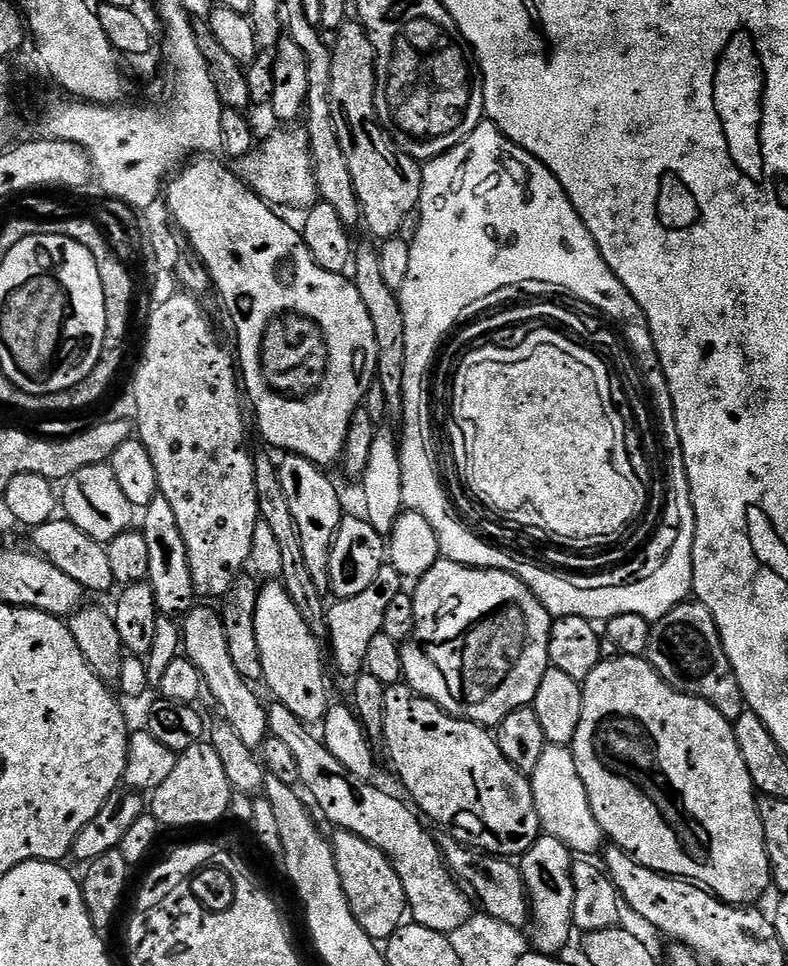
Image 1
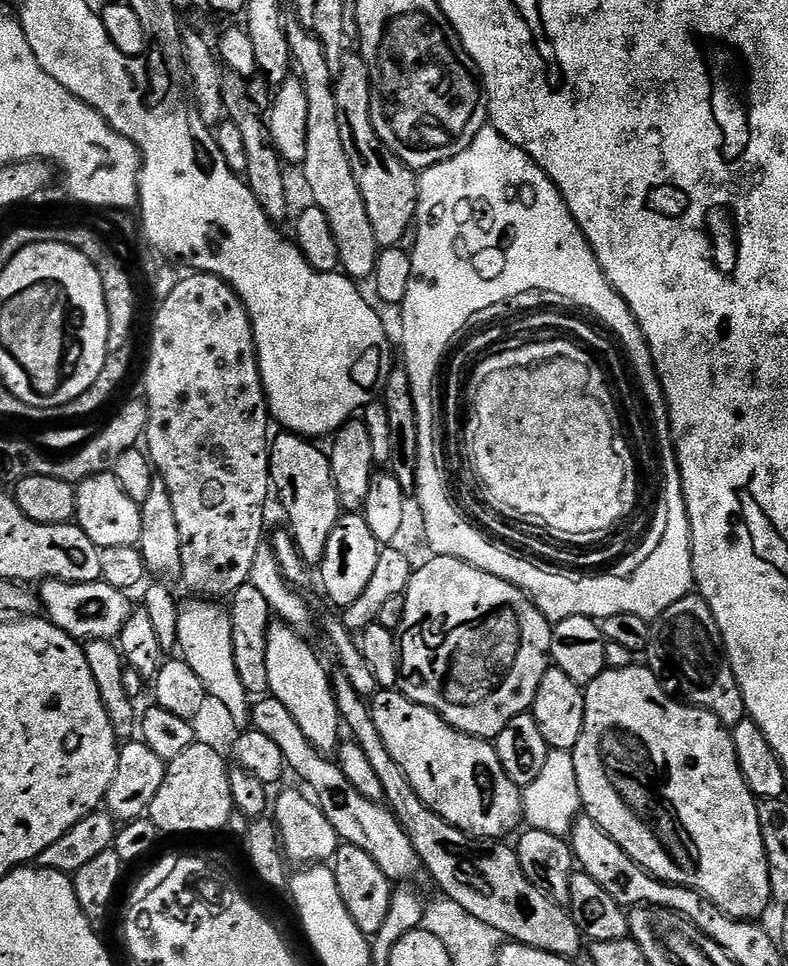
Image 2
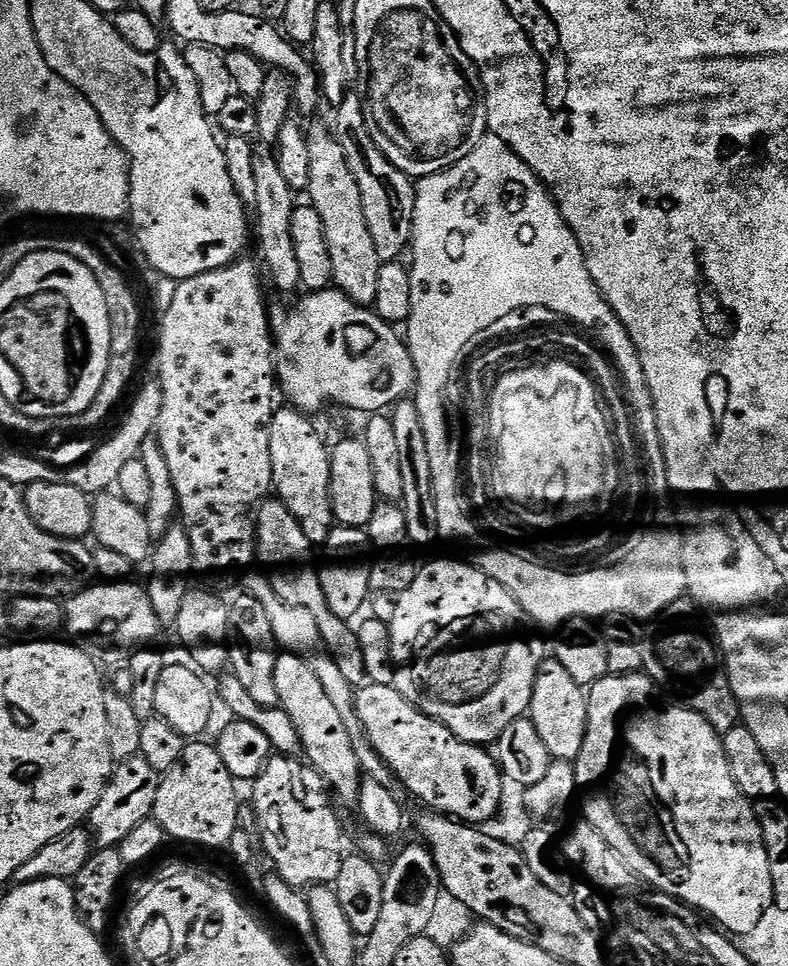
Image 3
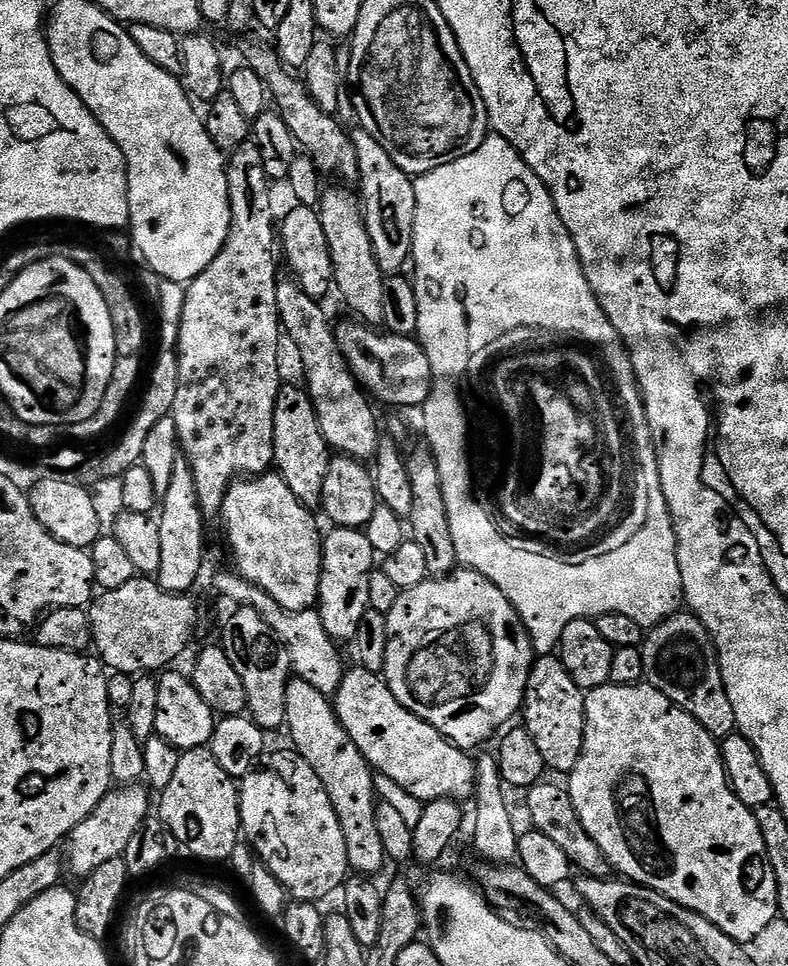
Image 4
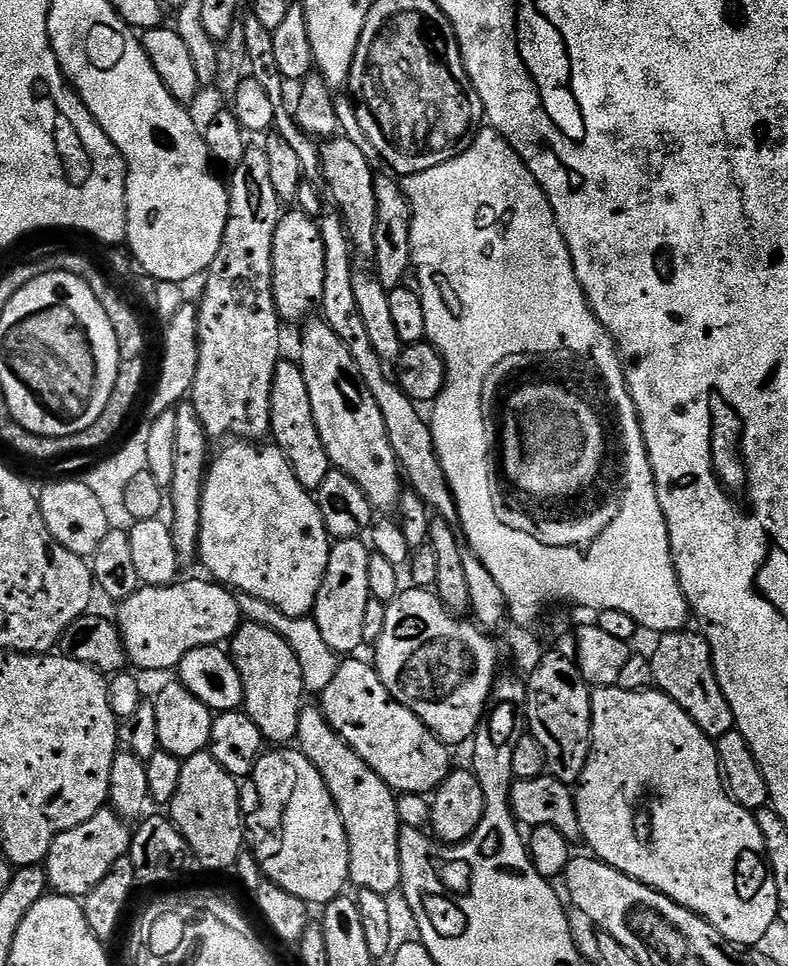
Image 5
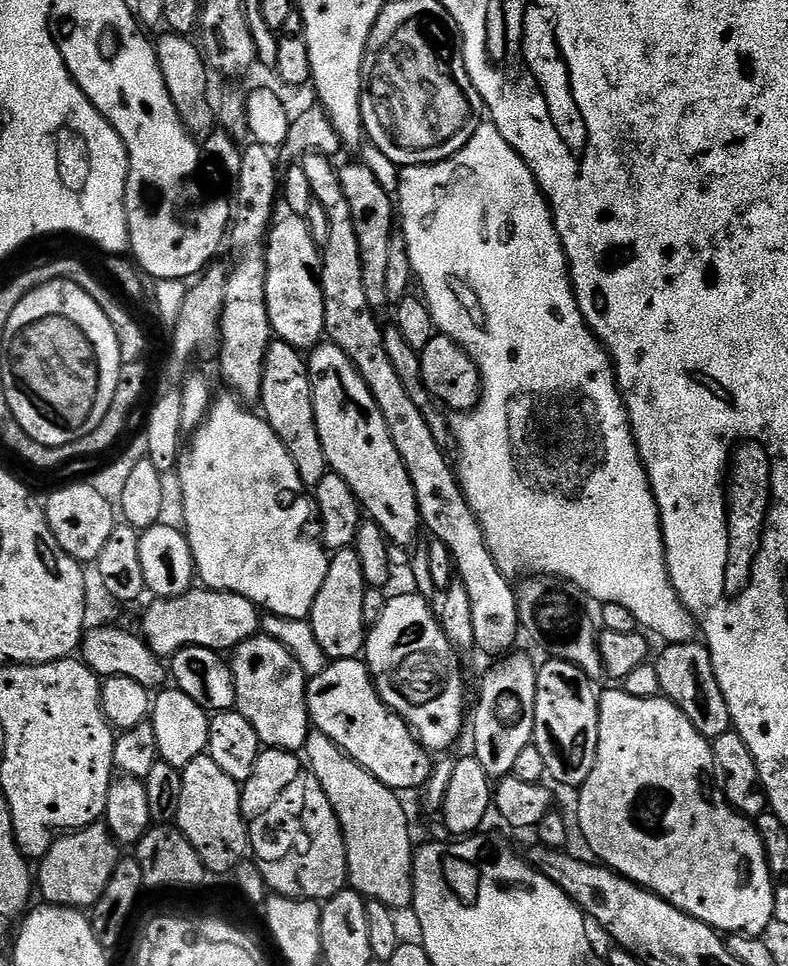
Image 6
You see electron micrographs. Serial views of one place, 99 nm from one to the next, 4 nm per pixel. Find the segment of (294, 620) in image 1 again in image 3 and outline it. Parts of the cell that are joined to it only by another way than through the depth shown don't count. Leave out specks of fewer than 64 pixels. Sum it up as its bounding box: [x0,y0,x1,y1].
[274,650,362,805]

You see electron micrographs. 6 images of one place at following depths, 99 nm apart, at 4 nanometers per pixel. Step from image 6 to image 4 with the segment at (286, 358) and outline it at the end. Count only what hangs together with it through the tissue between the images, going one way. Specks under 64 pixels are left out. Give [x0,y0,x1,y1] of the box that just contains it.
[274,383,330,510]

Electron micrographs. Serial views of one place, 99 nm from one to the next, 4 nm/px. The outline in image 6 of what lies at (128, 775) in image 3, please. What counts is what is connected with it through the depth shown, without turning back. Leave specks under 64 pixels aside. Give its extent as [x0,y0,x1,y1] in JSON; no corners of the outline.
[38,822,122,909]

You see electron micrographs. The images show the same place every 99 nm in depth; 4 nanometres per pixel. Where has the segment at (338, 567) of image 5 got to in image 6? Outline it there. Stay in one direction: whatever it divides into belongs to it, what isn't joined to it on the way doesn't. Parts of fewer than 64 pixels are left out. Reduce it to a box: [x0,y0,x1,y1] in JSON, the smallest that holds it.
[310,547,366,661]

